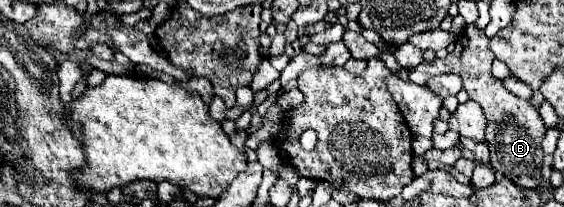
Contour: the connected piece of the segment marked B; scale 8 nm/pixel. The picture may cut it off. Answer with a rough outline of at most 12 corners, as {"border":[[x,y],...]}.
{"border":[[466,25],[446,59],[488,119],[490,163],[522,189],[542,181],[546,127],[490,75],[488,37]]}

